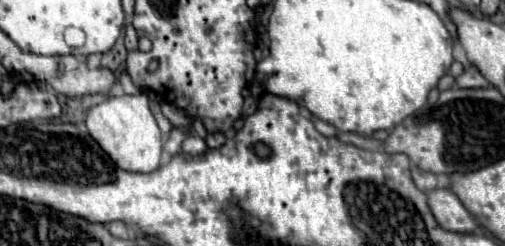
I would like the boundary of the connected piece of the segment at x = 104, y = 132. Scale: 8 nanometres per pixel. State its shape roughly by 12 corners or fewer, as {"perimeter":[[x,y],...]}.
{"perimeter":[[146,92],[88,112],[90,136],[122,170],[152,172],[162,134]]}

